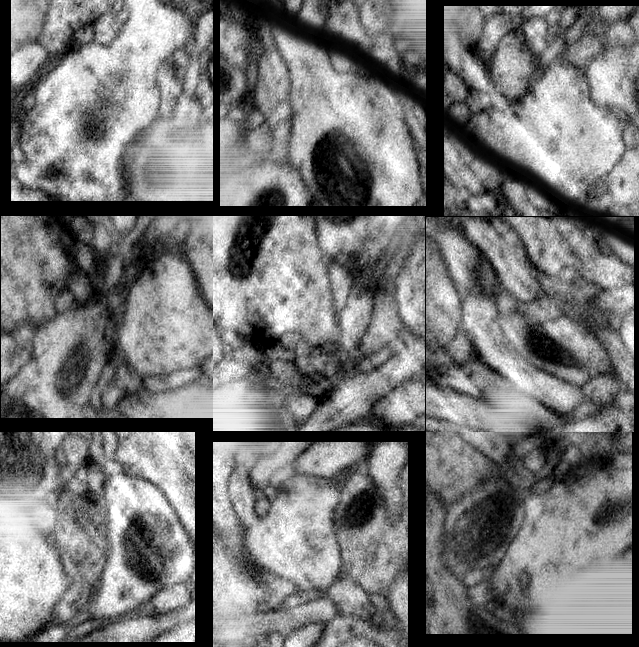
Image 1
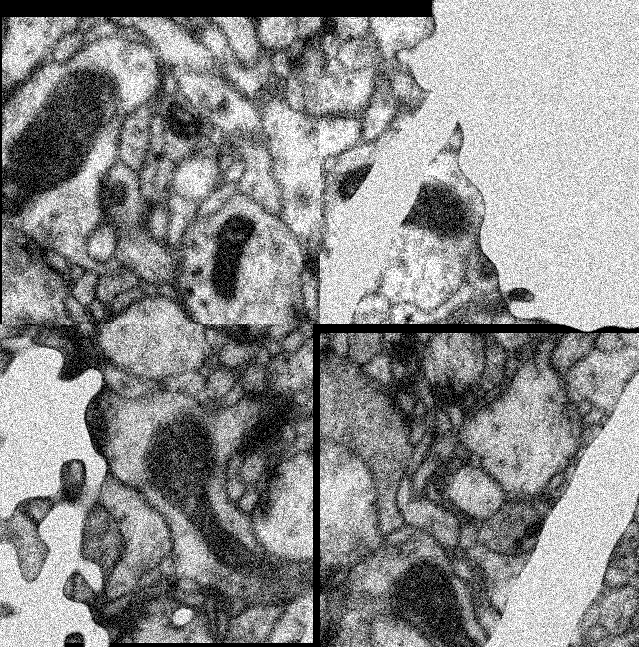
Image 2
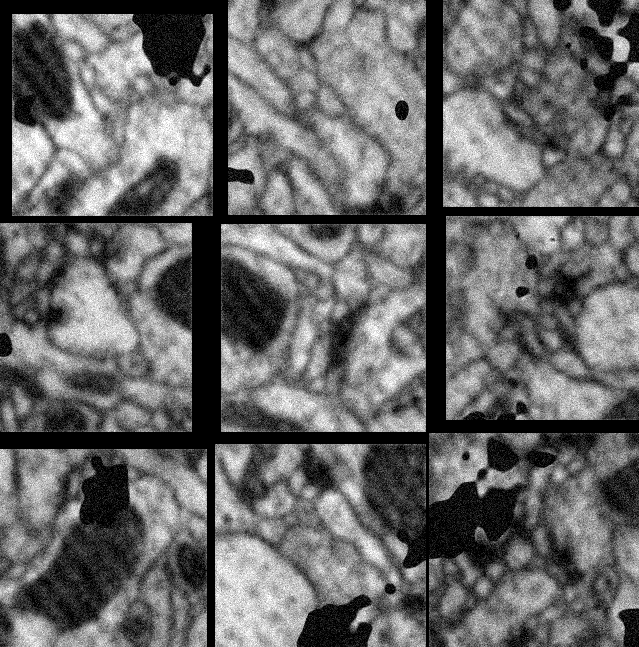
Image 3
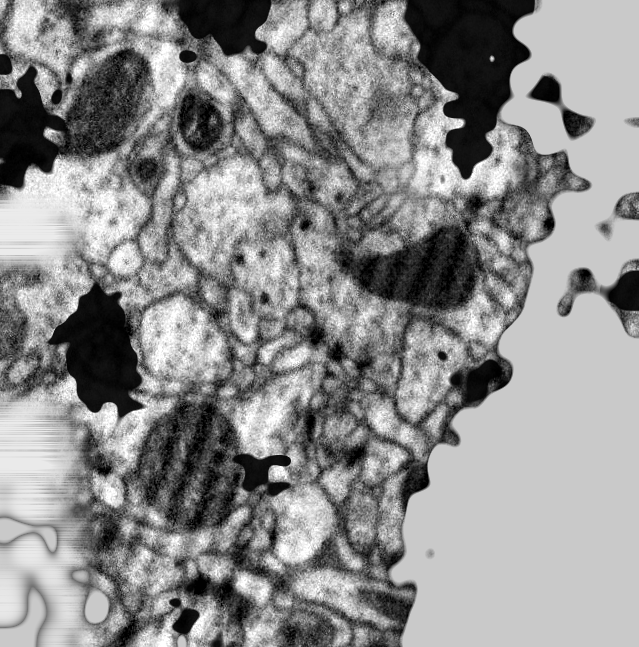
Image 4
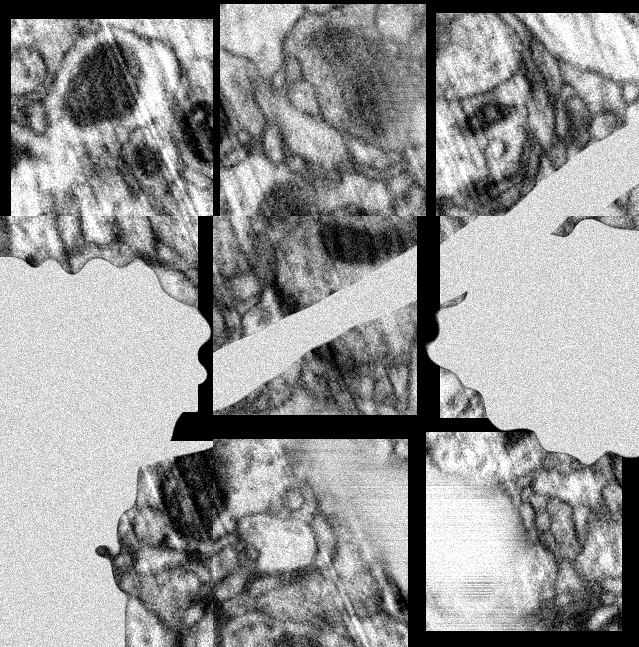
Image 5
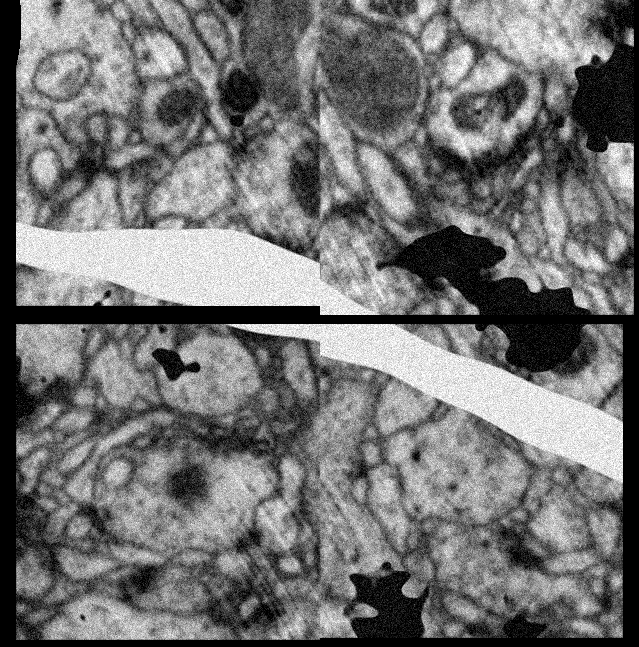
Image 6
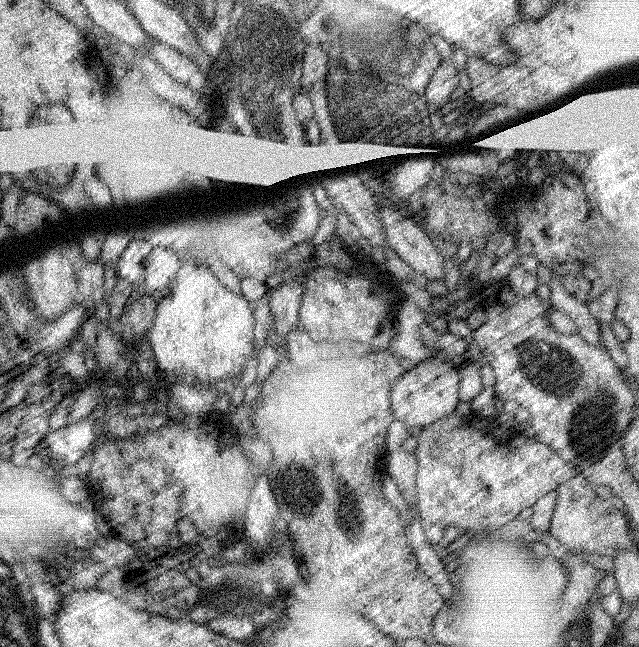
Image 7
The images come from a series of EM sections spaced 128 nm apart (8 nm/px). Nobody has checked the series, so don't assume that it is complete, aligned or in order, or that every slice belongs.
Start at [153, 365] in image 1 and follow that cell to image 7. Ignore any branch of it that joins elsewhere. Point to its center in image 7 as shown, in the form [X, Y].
[197, 327]

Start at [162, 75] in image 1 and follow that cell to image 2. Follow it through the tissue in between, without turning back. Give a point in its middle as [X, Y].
[133, 139]

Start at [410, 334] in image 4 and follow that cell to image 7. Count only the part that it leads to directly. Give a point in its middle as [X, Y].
[428, 394]

